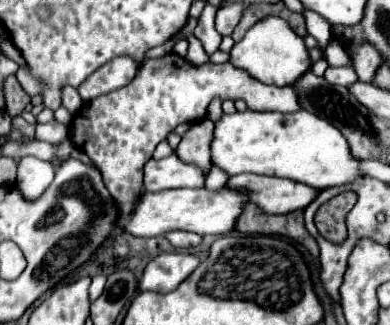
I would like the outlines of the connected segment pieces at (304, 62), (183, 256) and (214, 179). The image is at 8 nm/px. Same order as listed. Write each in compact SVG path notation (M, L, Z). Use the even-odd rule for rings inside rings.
M270 15L252 25L244 39L234 43L230 51L230 63L238 69L244 69L252 79L264 83L264 85L276 85L286 87L294 85L308 69L310 69L310 55L308 47L304 45L302 37L298 37L286 19Z
M162 253L146 265L138 283L140 291L174 291L198 265L198 257L190 253Z
M212 164L210 173L205 180L205 188L207 189L219 189L223 187L229 179L229 176L220 168Z

